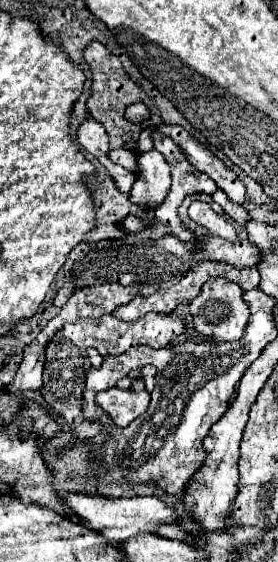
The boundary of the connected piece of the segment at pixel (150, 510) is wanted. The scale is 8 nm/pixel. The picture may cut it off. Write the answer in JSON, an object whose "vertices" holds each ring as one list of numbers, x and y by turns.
{"vertices":[[67,493,63,495,63,503,89,527,99,531,109,543,119,545,123,539,129,539,137,533,155,533,157,525,161,523,175,523,177,513,169,509,163,501,157,497,133,497,133,499,107,499,107,497,91,497,91,495,75,495]]}

